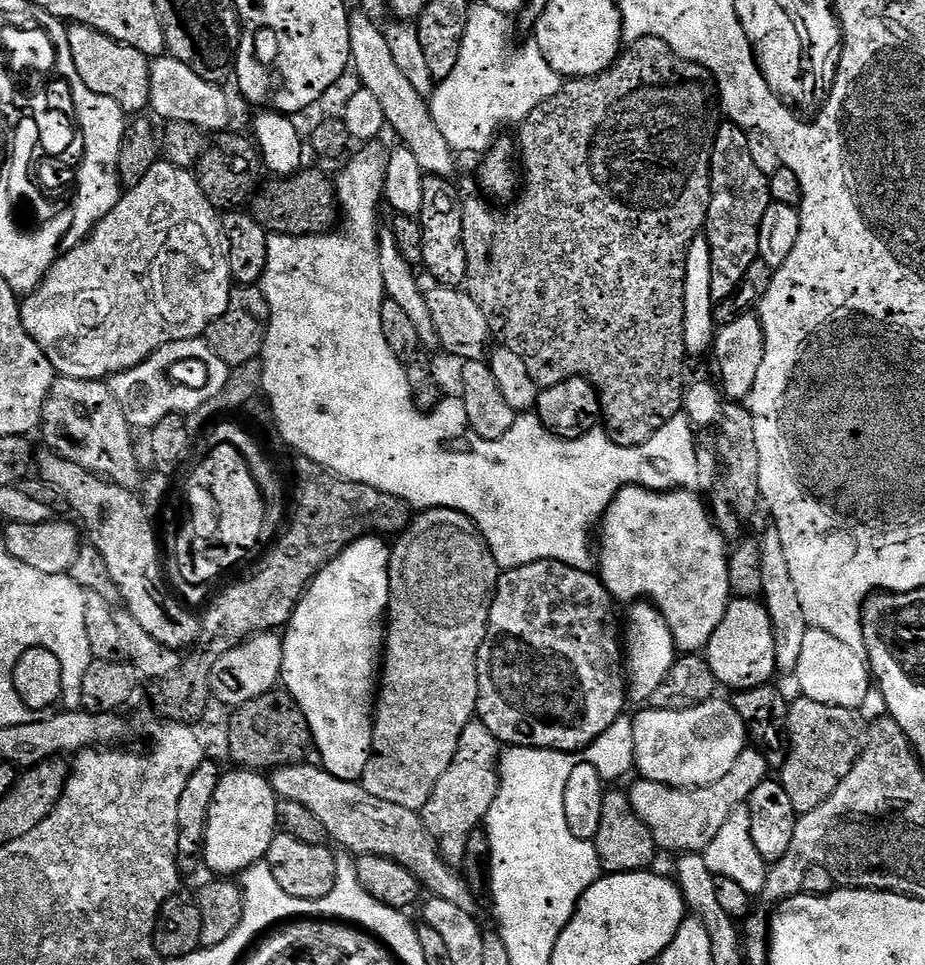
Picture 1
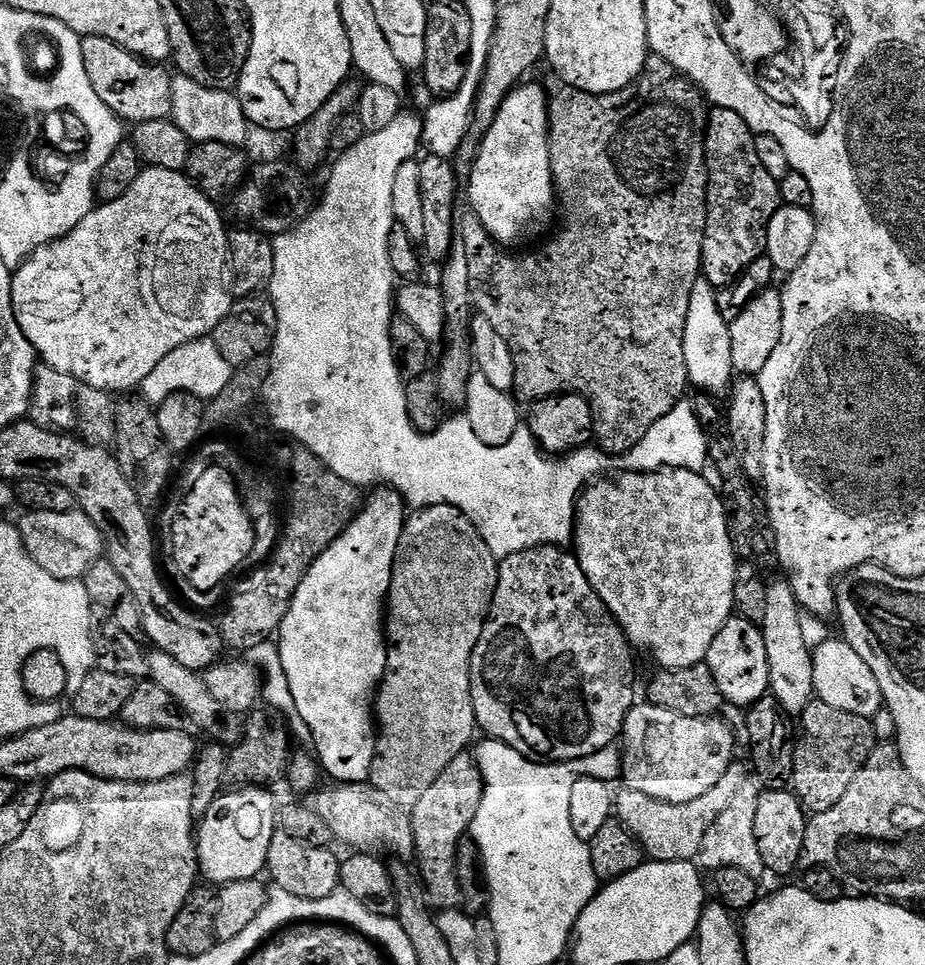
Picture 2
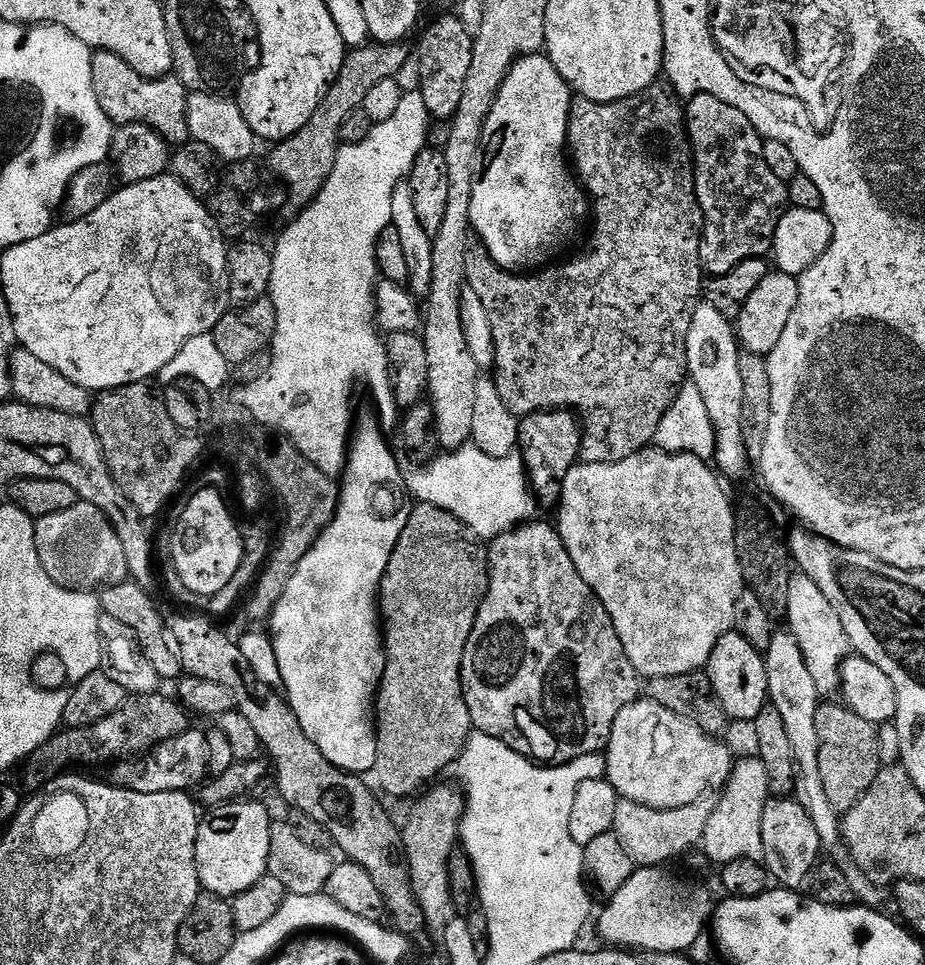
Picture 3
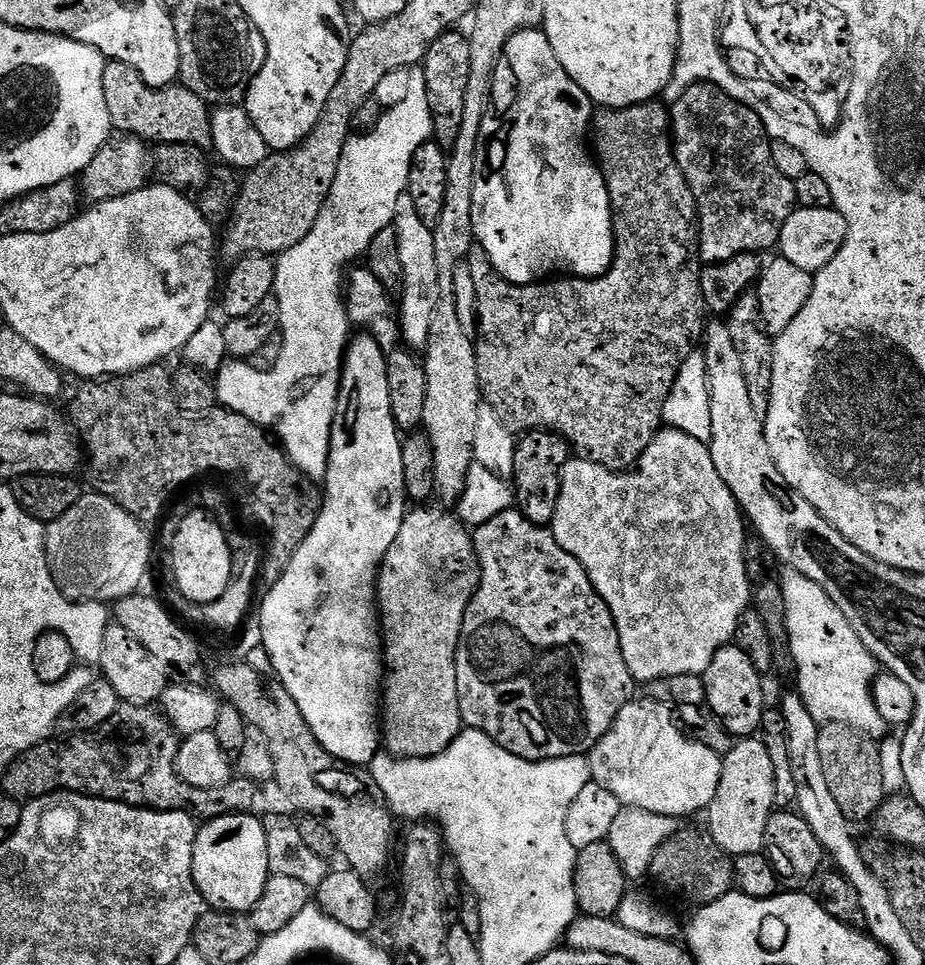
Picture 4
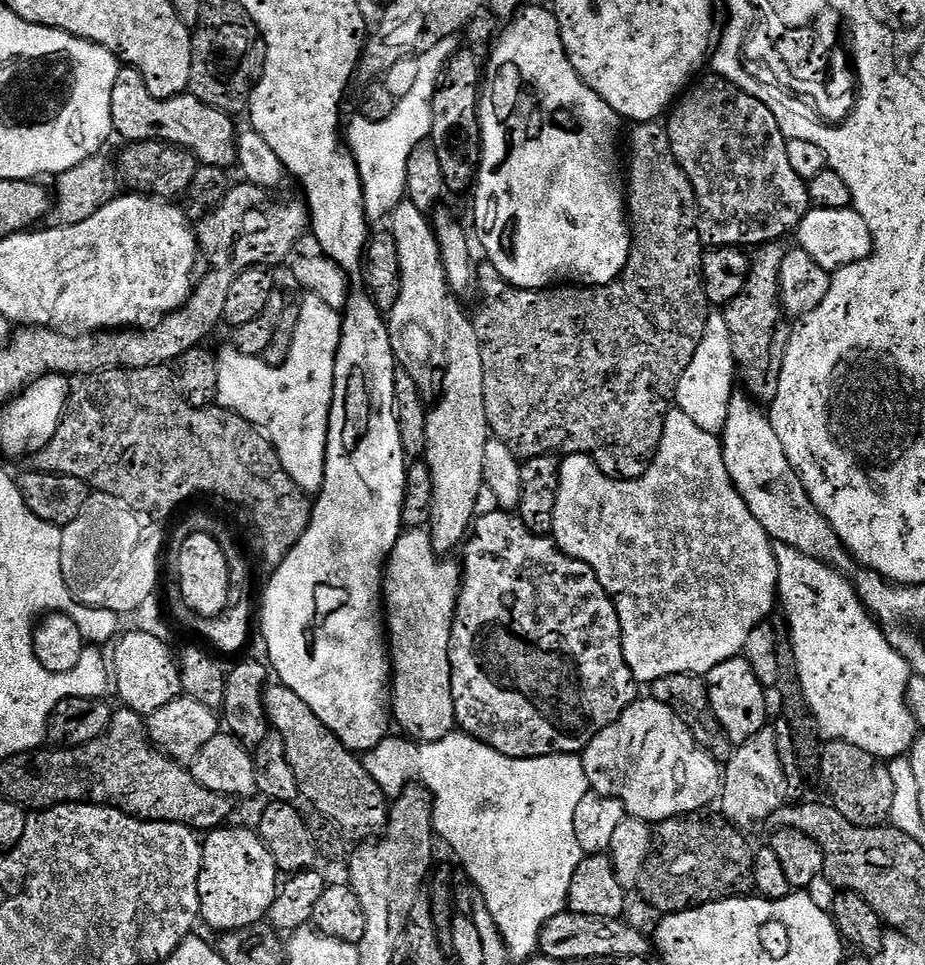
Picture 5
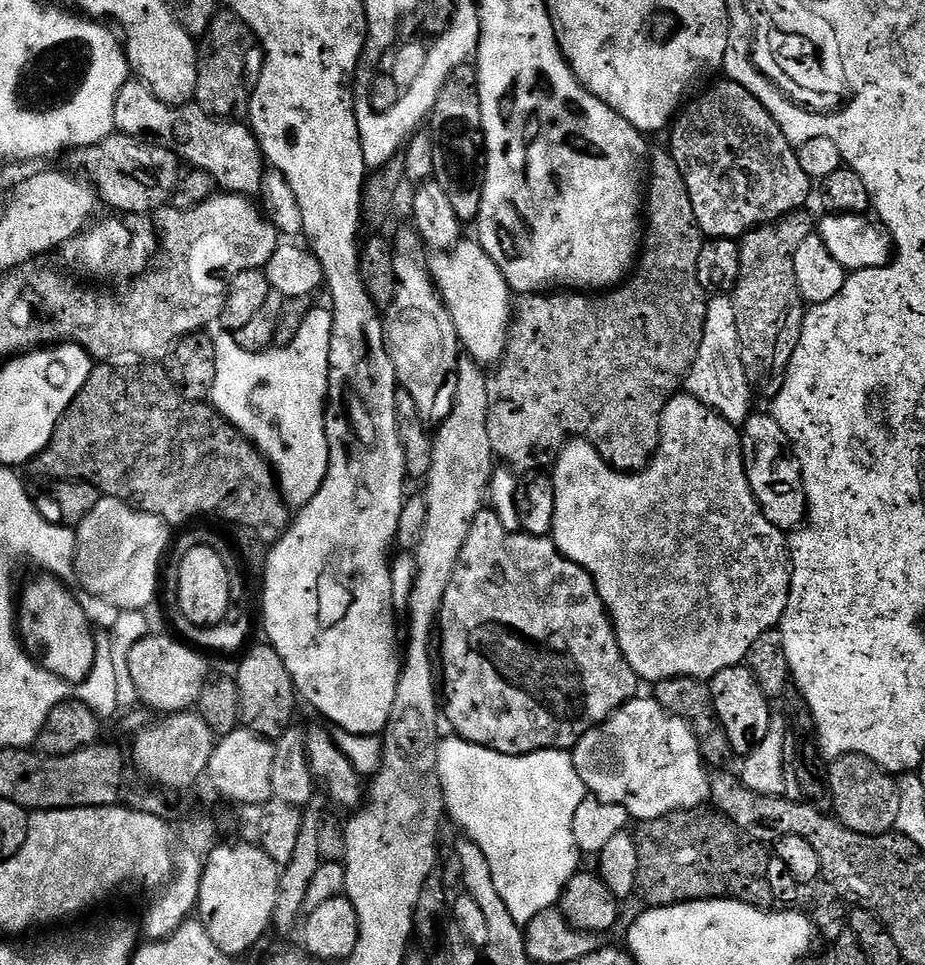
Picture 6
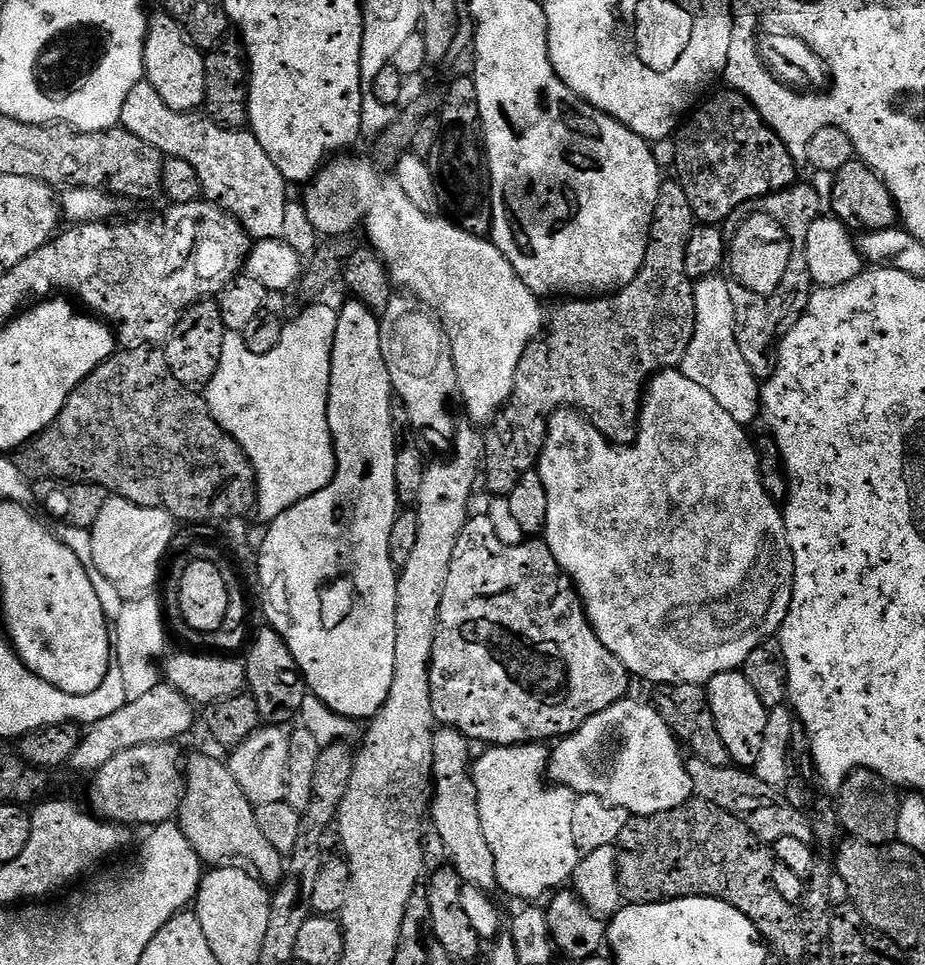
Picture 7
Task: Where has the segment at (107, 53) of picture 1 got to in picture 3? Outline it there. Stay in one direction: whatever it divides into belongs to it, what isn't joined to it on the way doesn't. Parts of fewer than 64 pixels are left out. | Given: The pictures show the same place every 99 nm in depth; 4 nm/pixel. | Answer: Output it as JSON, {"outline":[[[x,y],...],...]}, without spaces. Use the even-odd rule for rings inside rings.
{"outline":[[[97,51],[92,57],[94,94],[113,125],[145,124],[150,126],[170,146],[189,143],[188,98],[189,91],[174,74],[160,80],[147,80],[138,74],[118,54]]]}

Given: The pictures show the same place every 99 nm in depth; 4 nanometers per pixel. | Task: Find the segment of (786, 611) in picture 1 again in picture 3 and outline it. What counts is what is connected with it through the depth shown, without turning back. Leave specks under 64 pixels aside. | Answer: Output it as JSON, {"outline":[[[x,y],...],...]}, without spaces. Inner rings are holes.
{"outline":[[[788,630],[773,631],[770,650],[763,653],[768,679],[768,698],[771,707],[782,714],[782,723],[786,726],[786,735],[790,738],[790,750],[794,750],[796,763],[796,794],[795,800],[800,803],[802,810],[810,814],[814,827],[818,830],[818,838],[825,849],[841,847],[842,816],[830,806],[826,798],[826,790],[820,781],[818,770],[818,726],[816,715],[822,703],[818,687],[814,684],[813,675],[802,656],[802,649]]]}

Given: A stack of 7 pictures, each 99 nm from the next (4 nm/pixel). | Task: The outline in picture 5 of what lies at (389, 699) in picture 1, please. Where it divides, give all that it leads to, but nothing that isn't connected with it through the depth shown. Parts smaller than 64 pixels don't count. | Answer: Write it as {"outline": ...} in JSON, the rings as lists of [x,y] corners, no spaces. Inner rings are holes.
{"outline":[[[409,528],[401,531],[398,542],[384,566],[382,585],[382,611],[386,617],[386,639],[390,645],[390,716],[401,728],[399,731],[413,741],[429,744],[446,738],[457,731],[452,697],[452,671],[450,670],[450,630],[460,597],[462,568],[452,558],[445,558],[432,544],[431,531]]]}

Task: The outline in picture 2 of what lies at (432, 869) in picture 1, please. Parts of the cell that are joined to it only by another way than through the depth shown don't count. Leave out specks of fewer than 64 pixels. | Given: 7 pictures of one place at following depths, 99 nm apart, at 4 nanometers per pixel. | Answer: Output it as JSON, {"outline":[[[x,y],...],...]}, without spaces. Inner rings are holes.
{"outline":[[[371,782],[362,784],[337,783],[332,787],[336,788],[321,787],[319,790],[313,791],[310,796],[310,807],[314,810],[314,814],[318,814],[318,818],[322,818],[322,822],[326,822],[326,826],[330,826],[333,837],[337,841],[341,840],[342,843],[349,844],[349,849],[358,852],[371,852],[373,854],[389,852],[390,855],[396,856],[392,858],[400,862],[408,862],[415,857],[416,847],[414,846],[412,817],[405,809],[398,806],[398,802],[386,798],[386,794],[382,794],[382,790],[375,788]]]}

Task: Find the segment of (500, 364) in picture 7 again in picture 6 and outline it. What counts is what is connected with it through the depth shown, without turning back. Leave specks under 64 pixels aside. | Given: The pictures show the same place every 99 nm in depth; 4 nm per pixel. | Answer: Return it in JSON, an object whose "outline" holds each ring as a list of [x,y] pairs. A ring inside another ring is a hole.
{"outline":[[[461,239],[455,248],[440,250],[435,253],[433,260],[427,261],[428,273],[436,283],[446,310],[454,322],[454,330],[460,339],[460,347],[471,359],[481,366],[495,365],[504,355],[504,346],[508,343],[508,329],[514,315],[514,293],[508,287],[508,279],[498,270],[494,258],[486,254],[486,250],[475,239]]]}

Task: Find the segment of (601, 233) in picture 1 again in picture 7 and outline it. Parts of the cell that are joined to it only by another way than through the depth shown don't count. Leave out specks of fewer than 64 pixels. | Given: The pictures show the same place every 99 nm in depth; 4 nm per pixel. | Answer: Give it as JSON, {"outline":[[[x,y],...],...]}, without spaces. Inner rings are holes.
{"outline":[[[665,179],[660,185],[660,203],[657,204],[656,213],[652,219],[652,237],[648,240],[648,253],[642,262],[642,270],[634,278],[634,282],[630,282],[626,287],[621,288],[620,291],[606,296],[599,298],[572,298],[564,302],[569,304],[562,305],[553,316],[551,313],[550,328],[552,324],[552,332],[545,331],[543,335],[533,340],[531,346],[525,350],[522,362],[516,371],[516,381],[514,382],[512,396],[507,404],[496,413],[496,418],[491,421],[484,438],[482,480],[483,483],[484,480],[488,483],[488,488],[493,492],[491,494],[493,497],[508,497],[514,490],[514,486],[518,486],[518,478],[522,478],[522,474],[533,471],[539,465],[540,455],[544,453],[544,443],[548,437],[548,419],[562,408],[571,408],[583,414],[592,421],[592,425],[607,440],[611,440],[614,444],[627,446],[635,442],[636,435],[640,429],[640,405],[644,403],[644,393],[648,381],[660,372],[679,369],[681,362],[686,358],[686,350],[694,338],[694,330],[696,329],[696,307],[694,306],[696,290],[694,282],[686,274],[686,242],[690,242],[690,234],[696,229],[698,221],[696,215],[692,212],[690,198],[686,198],[686,190],[682,190],[679,179],[671,179]]]}

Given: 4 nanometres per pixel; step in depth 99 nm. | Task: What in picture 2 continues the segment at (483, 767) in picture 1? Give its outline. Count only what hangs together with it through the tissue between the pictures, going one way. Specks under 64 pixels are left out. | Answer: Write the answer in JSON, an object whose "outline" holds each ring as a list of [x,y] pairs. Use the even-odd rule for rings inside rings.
{"outline":[[[465,754],[454,758],[426,795],[410,809],[414,846],[416,847],[415,863],[420,863],[418,876],[426,889],[427,899],[436,910],[456,910],[461,907],[460,887],[458,886],[458,842],[469,835],[478,806],[482,806],[484,779],[480,767],[476,765],[475,755]]]}

